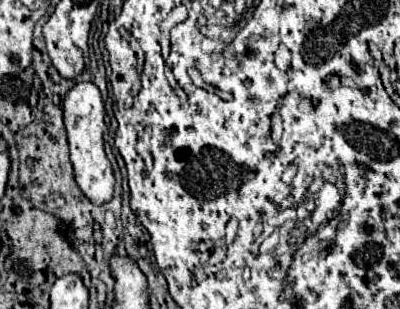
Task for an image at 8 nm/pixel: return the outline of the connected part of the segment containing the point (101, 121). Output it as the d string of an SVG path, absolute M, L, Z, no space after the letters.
M79 81L73 89L67 91L63 99L63 121L65 131L69 139L69 151L71 151L71 163L75 171L75 181L81 187L81 191L87 195L89 201L95 205L107 203L113 197L113 171L111 163L103 149L103 129L105 129L105 107L101 93L95 83L91 81Z

